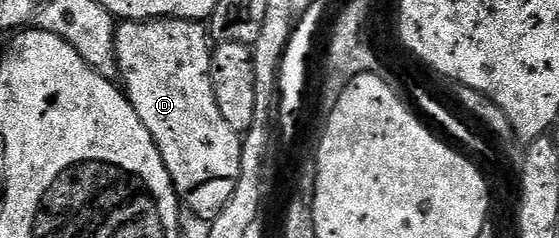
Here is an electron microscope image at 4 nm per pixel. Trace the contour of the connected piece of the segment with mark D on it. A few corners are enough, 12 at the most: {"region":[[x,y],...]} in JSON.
{"region":[[193,19],[122,21],[120,86],[179,200],[206,220],[242,173],[212,40]]}

